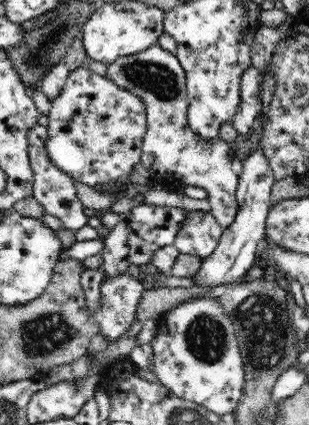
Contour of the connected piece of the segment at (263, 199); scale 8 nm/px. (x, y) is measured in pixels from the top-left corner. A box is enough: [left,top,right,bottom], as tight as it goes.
[191,148,274,286]

